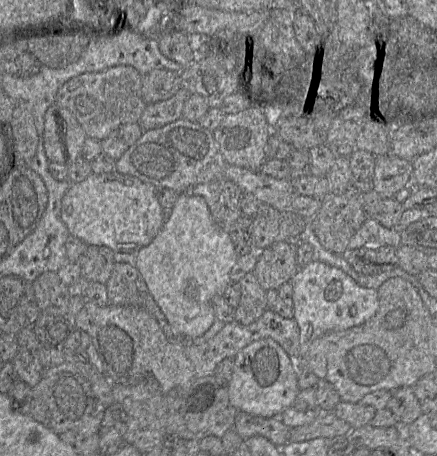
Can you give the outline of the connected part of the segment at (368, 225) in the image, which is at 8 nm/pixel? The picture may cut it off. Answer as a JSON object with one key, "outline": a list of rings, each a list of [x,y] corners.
{"outline":[[[374,218],[369,219],[353,236],[349,249],[367,247],[369,244],[398,248],[401,245],[400,231],[398,228],[386,228]]]}

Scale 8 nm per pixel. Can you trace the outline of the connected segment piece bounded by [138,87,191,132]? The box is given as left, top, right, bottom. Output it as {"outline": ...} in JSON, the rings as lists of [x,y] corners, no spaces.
{"outline":[[[181,87],[167,100],[147,104],[138,120],[143,132],[160,128],[182,117],[184,103],[191,93]]]}

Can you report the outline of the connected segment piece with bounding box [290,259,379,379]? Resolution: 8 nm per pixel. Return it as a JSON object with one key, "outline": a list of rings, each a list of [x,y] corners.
{"outline":[[[313,259],[309,264],[300,267],[296,274],[292,277],[290,280],[290,283],[293,288],[293,303],[292,308],[294,312],[294,320],[297,322],[299,331],[300,331],[300,339],[299,339],[299,356],[296,360],[297,362],[297,379],[298,379],[298,365],[302,364],[302,358],[307,353],[311,343],[317,339],[318,337],[329,333],[329,332],[335,332],[335,331],[341,331],[346,330],[355,326],[359,326],[361,324],[364,324],[365,322],[369,321],[378,311],[379,308],[379,300],[378,300],[378,290],[371,289],[371,288],[365,288],[360,286],[358,283],[356,283],[350,276],[348,276],[345,272],[343,272],[341,269],[332,267],[322,261],[319,261],[317,259]]]}

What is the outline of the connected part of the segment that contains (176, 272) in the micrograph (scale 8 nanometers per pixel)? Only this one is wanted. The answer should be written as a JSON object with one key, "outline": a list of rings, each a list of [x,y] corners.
{"outline":[[[183,192],[158,235],[135,254],[134,266],[171,327],[184,339],[194,340],[215,321],[212,299],[223,296],[237,259],[230,233],[213,220],[205,199]]]}

